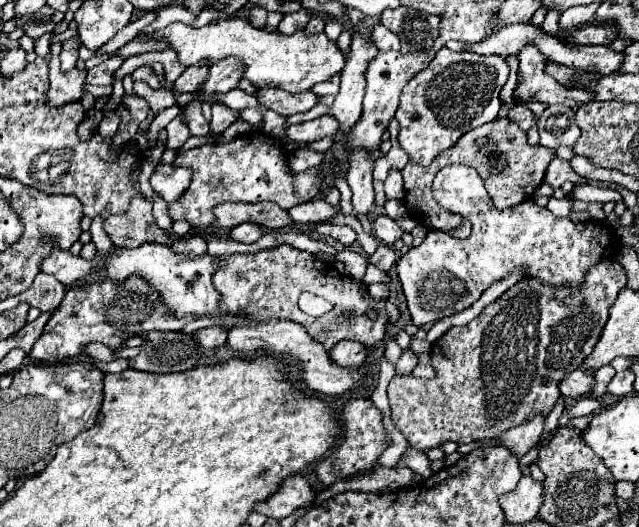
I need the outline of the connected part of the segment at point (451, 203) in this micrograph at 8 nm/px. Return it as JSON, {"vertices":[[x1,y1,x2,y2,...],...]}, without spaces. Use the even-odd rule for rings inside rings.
{"vertices":[[470,166,442,168,434,178,432,194,442,208,470,220,472,234,464,240,456,240,450,234,430,230,420,246,410,248,398,260,396,272,412,322,418,328,470,308,490,284,510,276,516,268,522,268,524,276,536,278,540,284,578,288,594,264,618,254,620,248,608,226,600,222,576,224,570,218,554,218,548,208,538,206,534,200,524,200,508,210,496,210,482,178]]}

